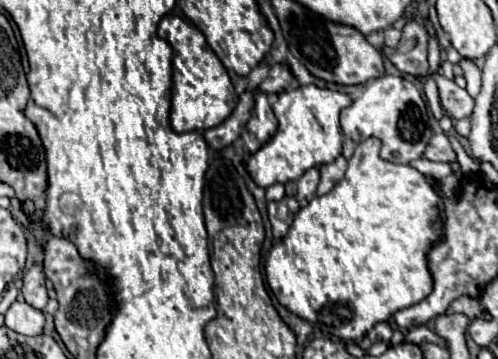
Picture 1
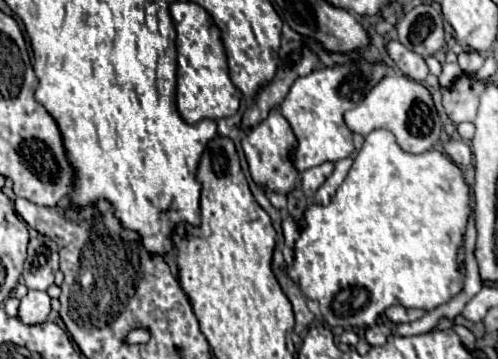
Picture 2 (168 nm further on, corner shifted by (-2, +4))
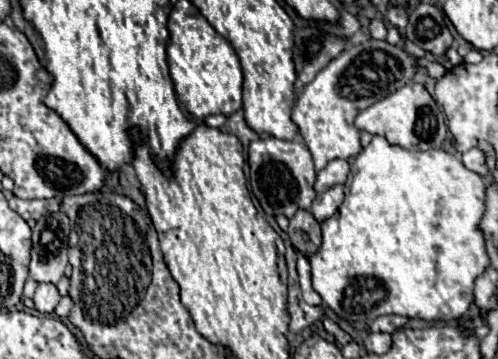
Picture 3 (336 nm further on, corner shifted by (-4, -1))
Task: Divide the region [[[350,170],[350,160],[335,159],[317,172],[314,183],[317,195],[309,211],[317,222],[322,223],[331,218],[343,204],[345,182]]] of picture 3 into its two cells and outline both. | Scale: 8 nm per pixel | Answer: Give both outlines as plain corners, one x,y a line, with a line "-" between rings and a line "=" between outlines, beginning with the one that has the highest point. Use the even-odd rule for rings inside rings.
335,159
328,162
328,165
317,172
314,189
317,195
326,192
332,186
345,185
348,173
351,170
350,160
=
345,185
332,186
332,188
329,188
326,192
316,195
309,212
314,215
317,222
325,222
338,211
338,208
340,208
344,202
344,187

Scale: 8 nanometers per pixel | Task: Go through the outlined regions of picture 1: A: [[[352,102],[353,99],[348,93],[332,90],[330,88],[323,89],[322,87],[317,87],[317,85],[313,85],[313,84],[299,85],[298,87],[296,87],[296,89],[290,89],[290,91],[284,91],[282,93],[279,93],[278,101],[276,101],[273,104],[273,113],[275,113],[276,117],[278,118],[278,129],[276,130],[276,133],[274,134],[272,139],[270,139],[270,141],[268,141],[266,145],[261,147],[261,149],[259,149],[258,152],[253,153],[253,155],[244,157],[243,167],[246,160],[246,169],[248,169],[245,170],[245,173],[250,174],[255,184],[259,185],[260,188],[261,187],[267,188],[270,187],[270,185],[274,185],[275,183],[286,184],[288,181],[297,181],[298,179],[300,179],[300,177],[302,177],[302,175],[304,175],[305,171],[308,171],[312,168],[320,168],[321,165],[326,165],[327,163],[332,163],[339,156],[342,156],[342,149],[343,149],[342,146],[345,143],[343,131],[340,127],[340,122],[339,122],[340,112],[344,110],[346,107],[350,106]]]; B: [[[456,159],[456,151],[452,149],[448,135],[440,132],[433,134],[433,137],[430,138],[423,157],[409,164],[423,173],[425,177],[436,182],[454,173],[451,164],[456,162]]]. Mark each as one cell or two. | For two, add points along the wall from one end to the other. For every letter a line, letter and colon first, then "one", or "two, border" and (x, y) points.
A: one
B: two, border (423, 157), (437, 161), (450, 164)

